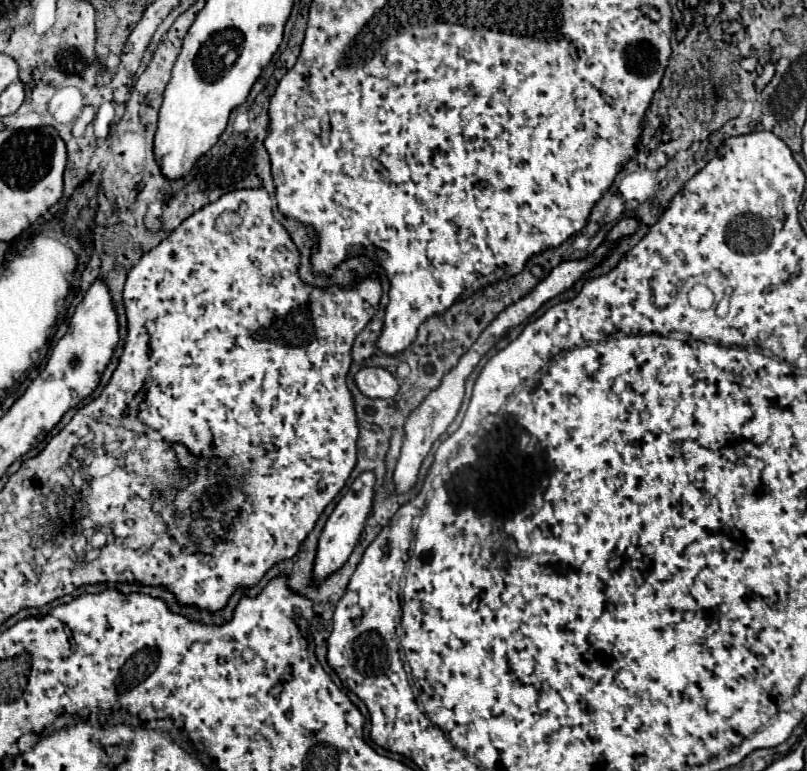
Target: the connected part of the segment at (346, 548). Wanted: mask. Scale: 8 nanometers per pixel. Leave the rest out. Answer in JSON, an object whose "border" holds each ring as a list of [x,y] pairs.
{"border":[[[364,471],[362,475],[358,475],[354,479],[354,483],[350,485],[350,489],[346,491],[346,495],[334,507],[332,515],[328,517],[324,531],[320,535],[320,541],[318,541],[318,563],[314,565],[314,575],[318,575],[318,579],[322,579],[322,575],[330,575],[330,571],[336,571],[338,567],[342,567],[342,563],[346,563],[346,559],[350,557],[350,553],[352,553],[354,545],[358,543],[360,533],[366,525],[368,513],[372,509],[374,485],[376,485],[376,475],[372,471]]]}

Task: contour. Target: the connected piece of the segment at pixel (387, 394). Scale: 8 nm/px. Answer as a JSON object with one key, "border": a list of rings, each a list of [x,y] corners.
{"border":[[[364,367],[354,377],[356,387],[370,399],[392,399],[398,393],[398,381],[382,367]]]}

